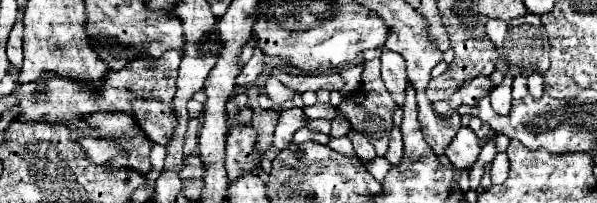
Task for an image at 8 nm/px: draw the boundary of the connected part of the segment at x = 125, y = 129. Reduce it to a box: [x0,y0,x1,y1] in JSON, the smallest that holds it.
[80,112,152,174]

